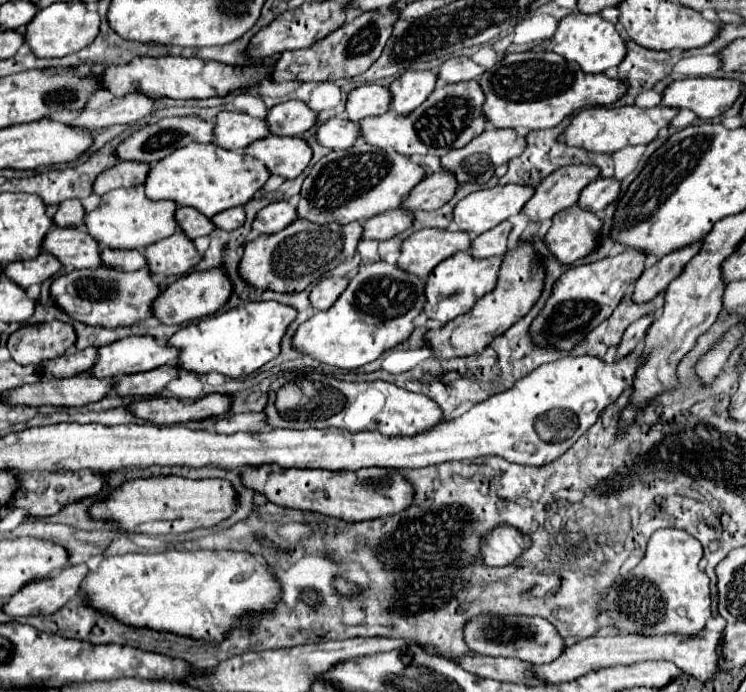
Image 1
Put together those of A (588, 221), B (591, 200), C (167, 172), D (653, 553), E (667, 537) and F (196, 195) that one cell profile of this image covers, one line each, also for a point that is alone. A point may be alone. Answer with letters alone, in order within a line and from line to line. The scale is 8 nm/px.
A
B
C F
D E

